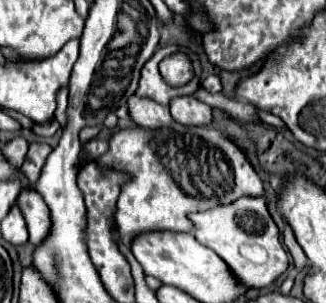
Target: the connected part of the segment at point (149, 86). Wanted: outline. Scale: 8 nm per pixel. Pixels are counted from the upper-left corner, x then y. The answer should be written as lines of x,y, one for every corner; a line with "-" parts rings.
164,47
164,49
158,49
150,61
146,61
146,65
142,67
142,73
140,73
140,85
138,85
138,91
136,95
138,97
148,97
148,99
154,99
156,103
160,105
168,105
172,97
178,97
178,95
192,95
196,89
198,89
198,83
200,83
200,65
194,63
194,79
182,87
172,87
168,85
160,71
158,71
158,65
164,57
168,57
172,51
170,49
182,49
182,47

